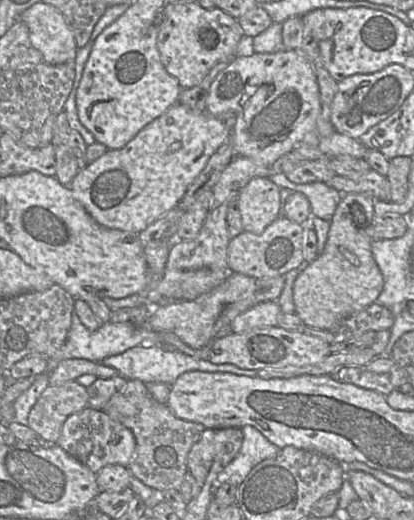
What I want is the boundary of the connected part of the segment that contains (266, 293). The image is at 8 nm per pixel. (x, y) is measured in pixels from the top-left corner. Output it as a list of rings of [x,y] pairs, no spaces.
[[[230,273],[211,291],[190,300],[160,303],[149,310],[145,324],[155,332],[170,332],[193,349],[203,347],[218,331],[229,327],[231,321],[249,308],[266,301],[277,300],[285,286],[283,276],[256,278]]]

